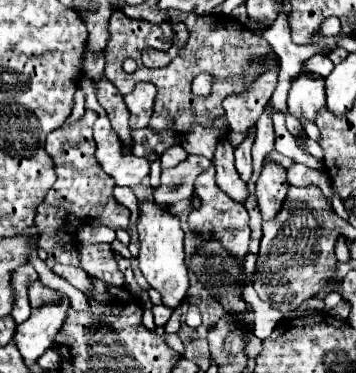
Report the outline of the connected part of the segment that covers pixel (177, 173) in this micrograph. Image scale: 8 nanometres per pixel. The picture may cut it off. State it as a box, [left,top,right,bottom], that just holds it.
[151,156,211,204]

